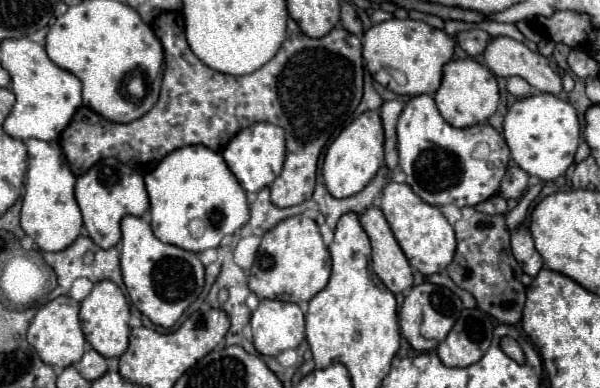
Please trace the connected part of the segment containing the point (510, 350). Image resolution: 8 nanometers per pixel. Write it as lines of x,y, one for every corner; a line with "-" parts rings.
504,337
500,342
500,346
506,355
511,357
518,364
523,364
525,356
517,341
510,337

